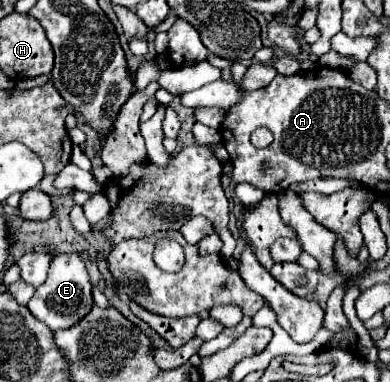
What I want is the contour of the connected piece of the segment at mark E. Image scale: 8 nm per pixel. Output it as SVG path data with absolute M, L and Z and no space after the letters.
M77 254L55 256L51 262L47 280L35 290L35 294L29 302L29 310L35 318L45 322L51 330L69 328L69 326L73 326L73 322L79 322L79 318L83 318L91 310L91 304L93 304L91 288L93 286L89 282L85 264Z

